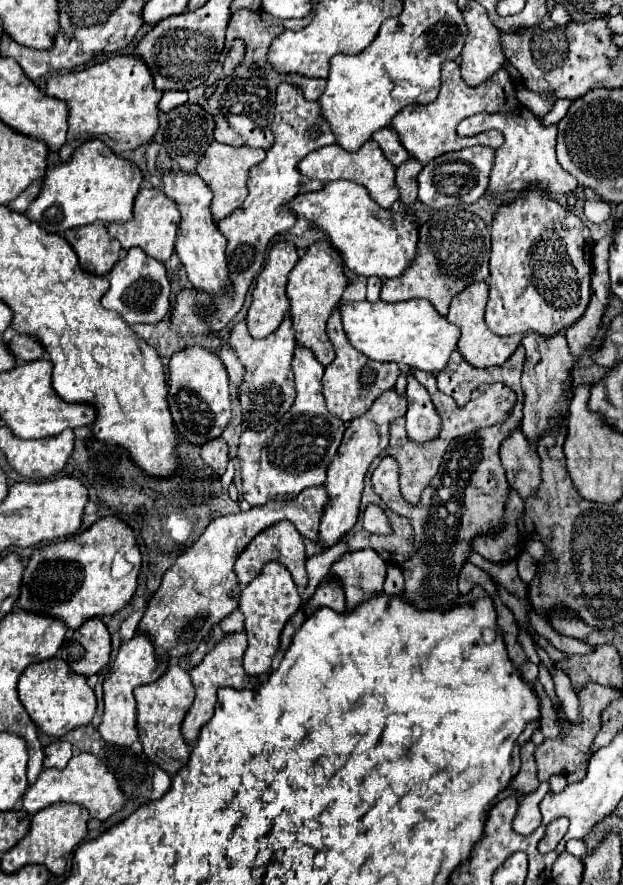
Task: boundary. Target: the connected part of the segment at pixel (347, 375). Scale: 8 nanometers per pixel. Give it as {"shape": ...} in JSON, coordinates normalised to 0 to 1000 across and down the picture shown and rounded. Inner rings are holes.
{"shape":[[[538,348],[528,364],[525,364],[525,380],[535,389],[538,395],[538,407],[522,416],[522,425],[518,425],[518,447],[525,454],[528,466],[535,466],[535,470],[541,470],[551,477],[563,477],[573,470],[583,470],[599,452],[605,452],[618,441],[631,438],[637,427],[640,427],[640,414],[637,411],[612,411],[612,409],[596,409],[589,402],[583,402],[579,398],[573,398],[560,384],[554,382],[551,368],[547,368],[547,357],[544,350]]]}

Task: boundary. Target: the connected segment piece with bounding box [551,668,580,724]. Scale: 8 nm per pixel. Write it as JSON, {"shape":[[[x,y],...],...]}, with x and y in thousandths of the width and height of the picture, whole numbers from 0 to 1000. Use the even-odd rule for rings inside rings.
{"shape":[[[891,755],[884,759],[884,766],[888,766],[892,784],[904,797],[910,811],[921,818],[931,818],[929,791],[917,775],[910,759]]]}

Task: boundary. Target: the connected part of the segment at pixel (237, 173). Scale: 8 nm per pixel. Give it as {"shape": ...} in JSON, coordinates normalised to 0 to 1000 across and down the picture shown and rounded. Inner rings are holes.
{"shape":[[[352,160],[335,163],[335,167],[329,169],[329,176],[323,176],[323,181],[316,183],[316,197],[335,208],[335,212],[342,215],[342,226],[339,226],[339,242],[348,249],[368,244],[374,237],[380,237],[387,233],[387,228],[396,221],[396,199],[400,199],[400,190],[416,185],[425,179],[425,169],[422,167],[374,167],[374,165],[361,165]]]}

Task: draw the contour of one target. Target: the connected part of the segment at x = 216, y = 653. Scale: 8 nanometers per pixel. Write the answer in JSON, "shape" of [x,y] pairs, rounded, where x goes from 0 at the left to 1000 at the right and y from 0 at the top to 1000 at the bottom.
{"shape":[[[380,714],[380,716],[368,716],[361,719],[329,744],[326,748],[310,755],[303,762],[307,762],[307,768],[310,768],[310,775],[313,775],[313,793],[307,795],[297,814],[294,814],[294,820],[291,820],[291,827],[294,827],[294,834],[297,838],[307,843],[313,841],[316,832],[319,832],[319,825],[323,820],[342,809],[345,805],[345,793],[348,793],[348,780],[355,775],[371,775],[377,780],[396,780],[396,777],[409,777],[416,771],[409,764],[400,764],[393,757],[390,757],[390,750],[387,750],[387,744],[390,744],[390,737],[396,732],[396,716],[393,714]]]}

